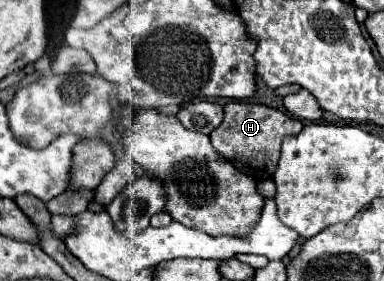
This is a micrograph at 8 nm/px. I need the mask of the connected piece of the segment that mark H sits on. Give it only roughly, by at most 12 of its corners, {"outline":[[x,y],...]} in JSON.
{"outline":[[256,103],[224,105],[214,149],[254,179],[274,175],[302,121]]}

